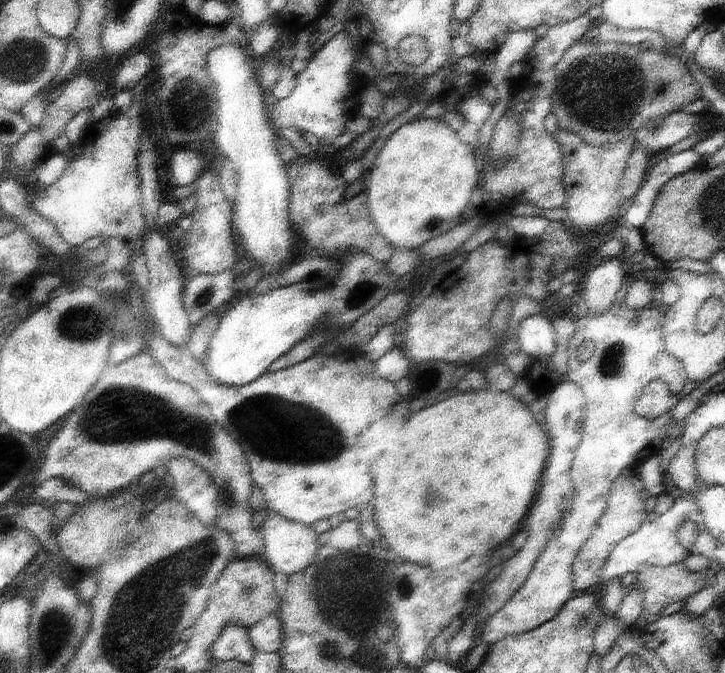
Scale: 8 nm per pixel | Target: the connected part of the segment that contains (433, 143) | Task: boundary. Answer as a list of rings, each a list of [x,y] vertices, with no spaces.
[[[415,118],[385,140],[385,146],[379,150],[371,166],[371,174],[365,184],[369,214],[391,248],[421,248],[425,242],[461,224],[461,214],[469,206],[477,180],[479,170],[475,164],[475,148],[461,142],[459,134],[453,132],[441,118]]]

